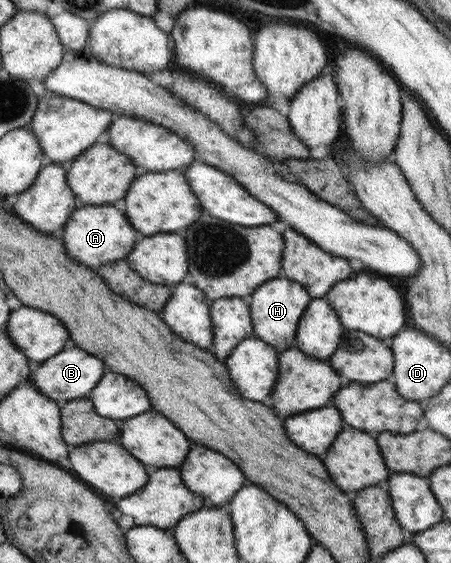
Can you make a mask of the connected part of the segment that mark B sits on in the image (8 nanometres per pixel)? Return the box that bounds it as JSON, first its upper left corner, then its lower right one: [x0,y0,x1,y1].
[29,346,106,403]

